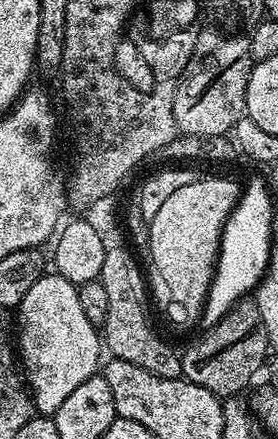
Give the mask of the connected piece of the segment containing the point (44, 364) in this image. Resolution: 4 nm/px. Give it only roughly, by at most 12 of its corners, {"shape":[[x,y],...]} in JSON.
{"shape":[[56,272],[16,307],[34,409],[99,373],[104,342]]}

